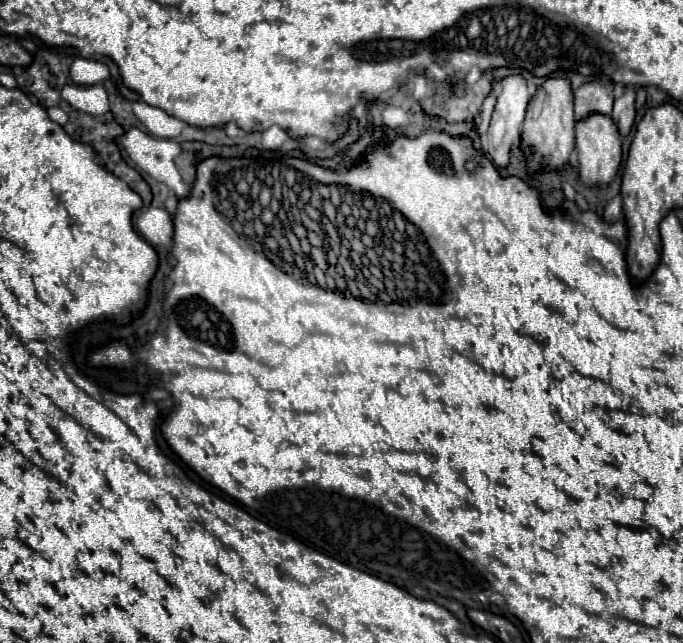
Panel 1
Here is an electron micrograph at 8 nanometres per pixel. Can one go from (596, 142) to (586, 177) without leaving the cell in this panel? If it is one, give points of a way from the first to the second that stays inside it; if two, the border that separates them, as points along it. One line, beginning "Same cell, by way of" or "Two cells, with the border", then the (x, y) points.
Same cell, by way of (594, 159)

